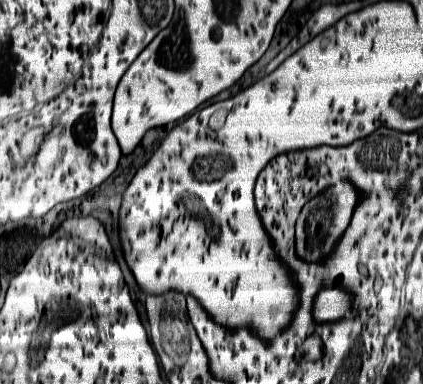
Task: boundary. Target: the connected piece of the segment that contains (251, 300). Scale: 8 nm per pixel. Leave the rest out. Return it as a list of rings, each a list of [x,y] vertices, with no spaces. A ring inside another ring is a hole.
[[[311,39],[299,51],[295,51],[289,59],[285,59],[271,75],[265,75],[263,79],[259,79],[257,83],[253,83],[251,87],[243,89],[241,93],[233,95],[227,101],[207,105],[207,107],[195,111],[193,115],[185,117],[179,125],[175,125],[167,133],[167,137],[161,141],[161,145],[151,155],[151,159],[135,173],[135,177],[131,179],[129,187],[123,193],[123,203],[119,209],[119,237],[121,237],[121,247],[125,253],[125,263],[131,269],[141,291],[145,291],[149,295],[163,295],[165,291],[179,291],[183,295],[193,295],[199,301],[199,305],[211,315],[211,319],[215,323],[221,323],[229,329],[239,329],[239,327],[247,327],[249,331],[253,329],[255,335],[259,335],[265,341],[273,339],[273,335],[281,335],[281,331],[285,331],[289,327],[289,323],[293,321],[293,313],[299,307],[297,285],[291,281],[293,273],[287,271],[287,267],[285,267],[285,263],[281,263],[281,259],[277,259],[277,249],[273,247],[273,239],[269,239],[269,235],[265,235],[265,227],[261,227],[261,217],[257,215],[255,199],[253,199],[255,179],[261,173],[261,169],[279,153],[287,153],[293,149],[311,149],[317,145],[333,145],[333,147],[349,145],[349,143],[373,133],[373,127],[369,127],[369,123],[365,123],[365,115],[357,115],[357,111],[353,111],[353,115],[349,115],[349,119],[345,119],[345,115],[337,115],[337,111],[329,111],[329,107],[333,107],[333,103],[325,103],[325,99],[321,99],[321,91],[317,91],[317,87],[321,87],[321,83],[301,83],[301,59],[317,59],[317,55],[313,55],[313,51],[341,51],[341,43],[313,43],[313,39]],[[221,107],[227,109],[227,121],[219,131],[213,133],[209,127],[209,117],[213,115],[213,111],[217,111]]]

